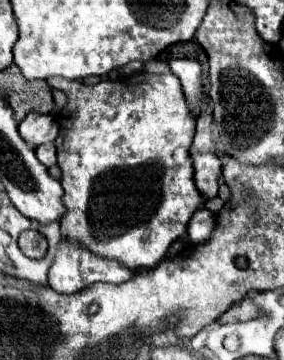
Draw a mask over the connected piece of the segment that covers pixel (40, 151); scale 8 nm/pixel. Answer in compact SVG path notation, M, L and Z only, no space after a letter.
M44 143L44 145L36 147L36 157L38 157L40 163L44 163L46 167L56 165L56 147L54 147L54 143Z

